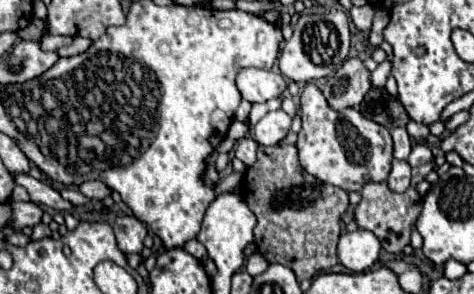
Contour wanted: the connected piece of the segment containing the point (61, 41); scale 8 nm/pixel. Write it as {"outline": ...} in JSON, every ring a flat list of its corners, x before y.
{"outline":[[44,36,44,38,40,40,40,48,42,48,42,50,58,50,62,48,62,46,70,44,70,42,72,42,70,36]]}

